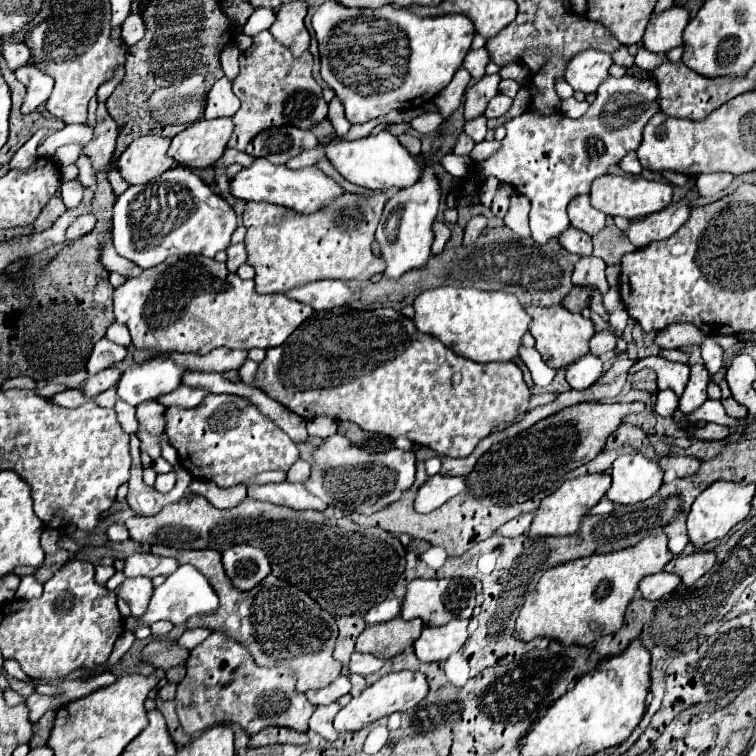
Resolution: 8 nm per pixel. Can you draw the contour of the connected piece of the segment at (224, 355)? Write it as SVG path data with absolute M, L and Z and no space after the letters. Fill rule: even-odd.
M215 348L205 356L199 354L171 354L175 362L183 362L183 366L191 366L191 370L201 372L229 372L239 370L247 360L247 350L233 350L233 348Z

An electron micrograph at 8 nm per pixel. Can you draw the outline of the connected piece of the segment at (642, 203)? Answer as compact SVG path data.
M605 174L593 182L589 196L591 196L591 204L601 212L605 212L607 216L623 216L623 218L635 220L667 208L673 196L673 186L669 182L653 182L639 176Z

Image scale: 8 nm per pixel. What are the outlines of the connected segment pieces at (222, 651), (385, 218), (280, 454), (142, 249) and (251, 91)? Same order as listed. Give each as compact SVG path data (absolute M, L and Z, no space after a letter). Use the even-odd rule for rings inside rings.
M213 632L205 642L195 646L191 650L185 666L187 666L187 674L177 686L175 704L177 704L179 722L187 734L195 734L195 732L201 732L209 726L223 724L223 722L239 724L247 734L255 734L269 726L285 726L285 728L293 728L297 732L309 730L309 718L313 716L315 706L311 702L307 702L305 694L299 694L295 690L295 678L291 678L291 674L287 674L287 670L255 666L247 648L239 646L237 642L231 642L231 638L227 638L225 634Z
M427 162L423 166L423 178L419 178L417 186L399 190L387 200L377 226L377 234L375 234L381 250L381 260L385 262L383 278L397 280L405 272L423 268L427 264L427 260L431 258L431 244L435 238L431 226L439 212L439 200L441 200L441 190L439 190L435 172Z
M207 394L203 402L195 408L181 408L171 406L165 412L165 434L169 438L169 444L177 450L179 464L199 480L211 480L219 488L231 488L241 484L243 480L251 478L253 474L265 472L265 470L283 470L287 472L291 464L299 458L297 444L271 420L267 418L255 404L251 404L247 398L233 396L233 394Z
M171 168L161 176L149 180L147 184L129 186L113 206L113 238L115 250L137 262L141 268L153 268L155 264L167 260L169 256L187 256L187 254L201 254L213 258L219 250L225 250L231 242L231 234L237 228L237 216L229 208L229 204L219 198L199 176L195 176L189 168Z
M269 32L253 36L253 44L239 56L241 72L233 80L233 94L241 100L239 112L233 116L235 132L229 148L245 150L251 138L271 126L313 126L327 116L327 102L321 96L321 86L315 82L311 68L311 52L295 58L291 50L279 44Z

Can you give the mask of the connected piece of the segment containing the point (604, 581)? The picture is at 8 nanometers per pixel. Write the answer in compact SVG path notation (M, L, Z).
M659 534L659 536L649 536L643 542L639 542L633 548L627 550L619 550L613 554L597 554L597 556L587 556L587 558L577 558L565 564L559 564L555 568L549 568L541 580L535 586L535 592L527 596L521 614L517 616L515 622L515 630L513 636L517 640L533 640L535 636L545 636L551 640L557 640L561 644L579 644L579 646L589 646L591 642L595 642L599 636L607 636L613 634L615 630L619 630L623 626L623 616L625 610L629 606L629 602L633 600L639 582L653 572L661 572L667 562L673 558L673 554L667 550L667 536Z

